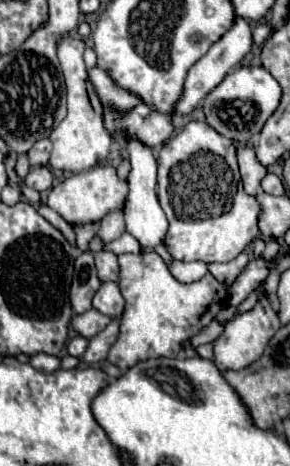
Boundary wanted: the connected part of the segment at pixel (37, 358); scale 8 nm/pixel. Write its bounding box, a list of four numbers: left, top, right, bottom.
[31,353,59,373]

